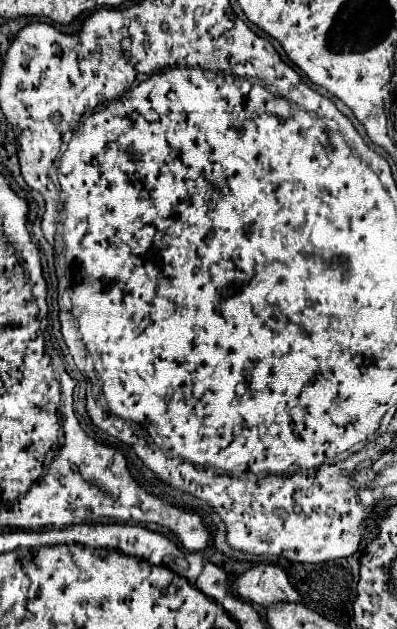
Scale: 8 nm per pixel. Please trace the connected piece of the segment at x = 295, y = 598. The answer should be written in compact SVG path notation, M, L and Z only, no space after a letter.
M259 564L249 568L237 578L235 594L265 608L281 602L303 604L301 594L295 590L289 576L279 566Z

